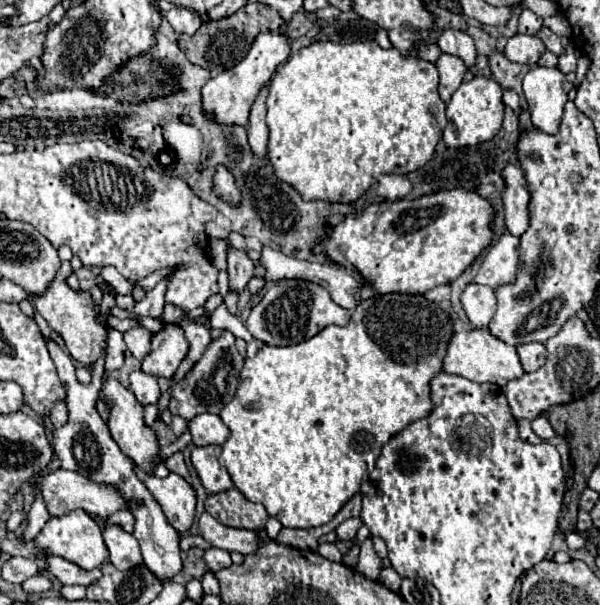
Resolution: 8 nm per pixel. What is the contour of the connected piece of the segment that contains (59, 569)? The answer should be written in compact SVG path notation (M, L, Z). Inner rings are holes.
M47 557L47 563L49 563L49 571L65 585L91 585L95 583L99 577L101 577L101 569L91 569L91 571L85 571L81 569L79 565L67 561L67 559L61 559L61 557Z

